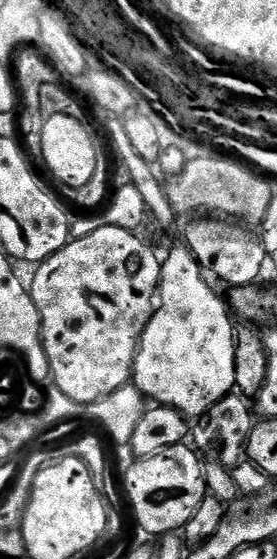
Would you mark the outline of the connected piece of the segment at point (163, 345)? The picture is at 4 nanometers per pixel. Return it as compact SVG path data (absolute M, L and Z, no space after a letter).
M180 247L180 249L171 250L167 255L164 254L161 263L159 300L156 302L153 318L147 323L147 327L141 336L141 342L137 345L137 357L133 360L133 375L131 381L132 384L136 385L137 390L150 402L171 407L175 411L182 413L186 419L204 418L210 409L215 407L223 398L228 397L234 392L235 387L233 387L233 384L237 381L237 341L233 338L234 318L231 316L231 310L227 304L226 298L222 296L222 294L220 297L220 295L209 286L209 282L211 281L205 269L202 268L200 262L197 261L195 255L189 248Z

